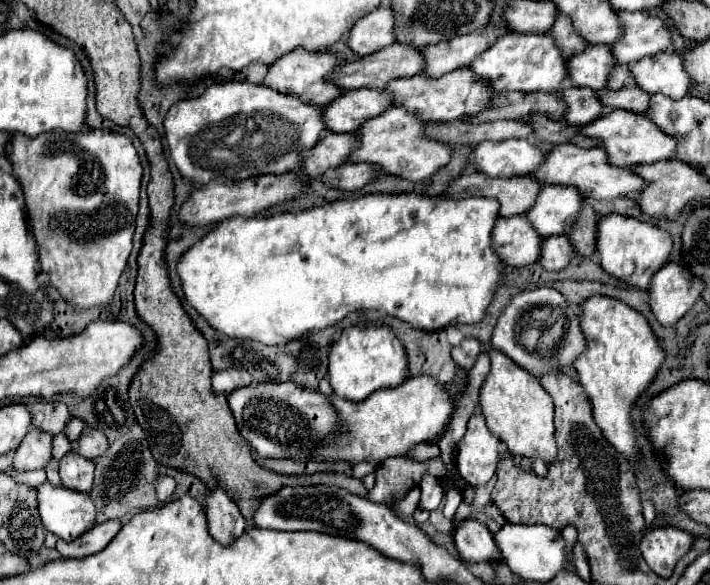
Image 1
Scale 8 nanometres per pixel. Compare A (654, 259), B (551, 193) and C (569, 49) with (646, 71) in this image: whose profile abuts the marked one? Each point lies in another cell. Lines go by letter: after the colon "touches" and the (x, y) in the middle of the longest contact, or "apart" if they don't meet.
A: apart
B: apart
C: apart

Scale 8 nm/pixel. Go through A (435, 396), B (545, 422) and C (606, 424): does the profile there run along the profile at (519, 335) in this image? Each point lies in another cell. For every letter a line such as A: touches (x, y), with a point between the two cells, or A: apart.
A: apart
B: touches (515, 361)
C: touches (583, 338)

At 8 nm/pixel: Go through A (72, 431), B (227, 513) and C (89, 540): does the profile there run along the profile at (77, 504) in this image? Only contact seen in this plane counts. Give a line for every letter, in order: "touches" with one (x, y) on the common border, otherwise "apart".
A: apart
B: apart
C: touches (78, 536)

